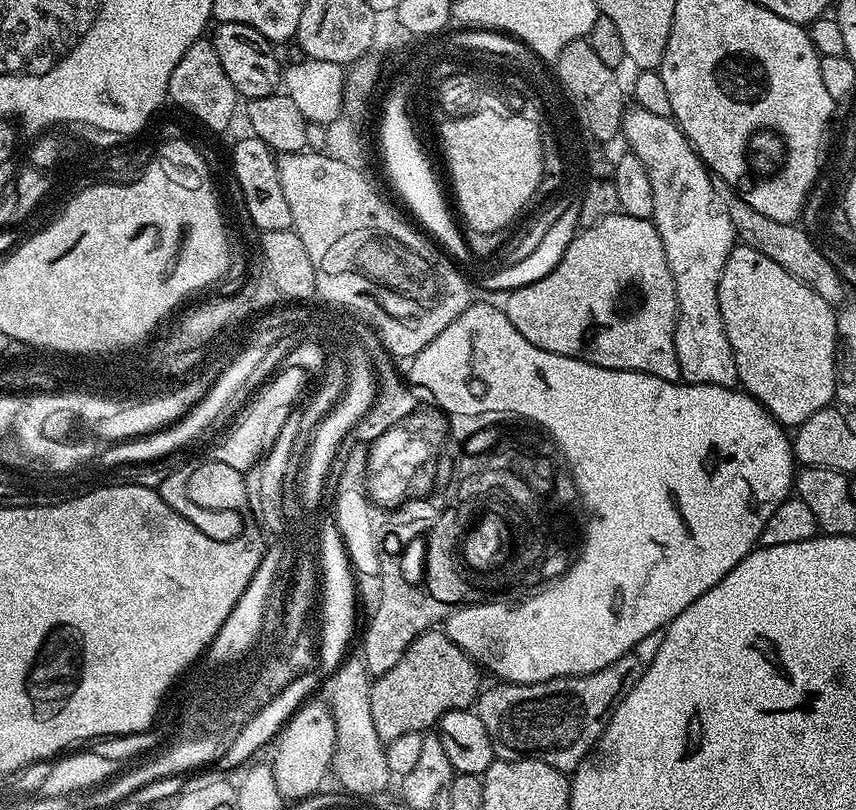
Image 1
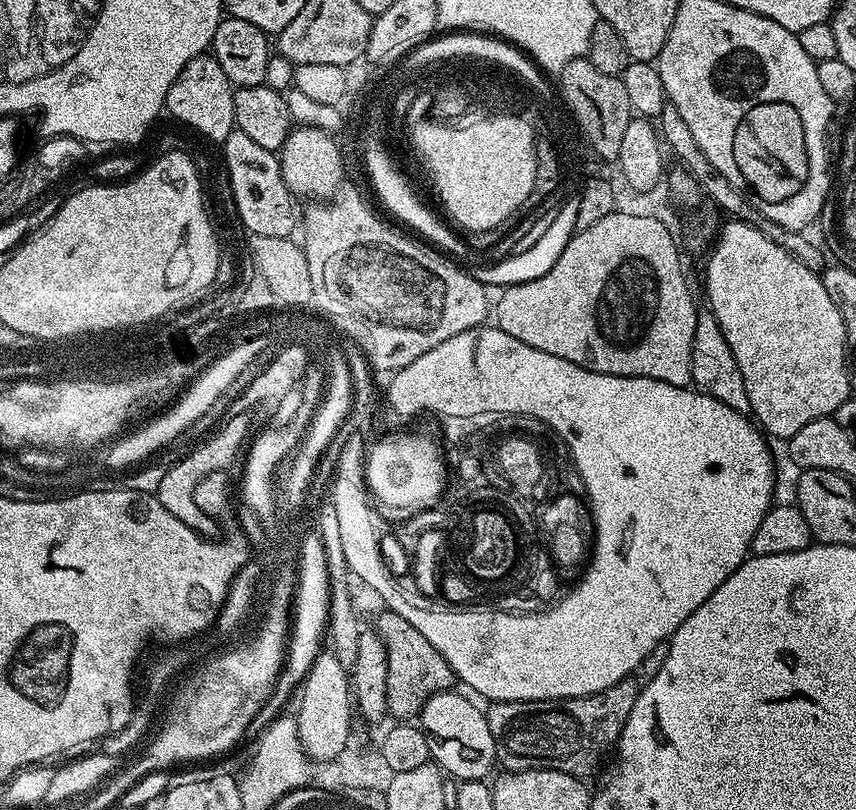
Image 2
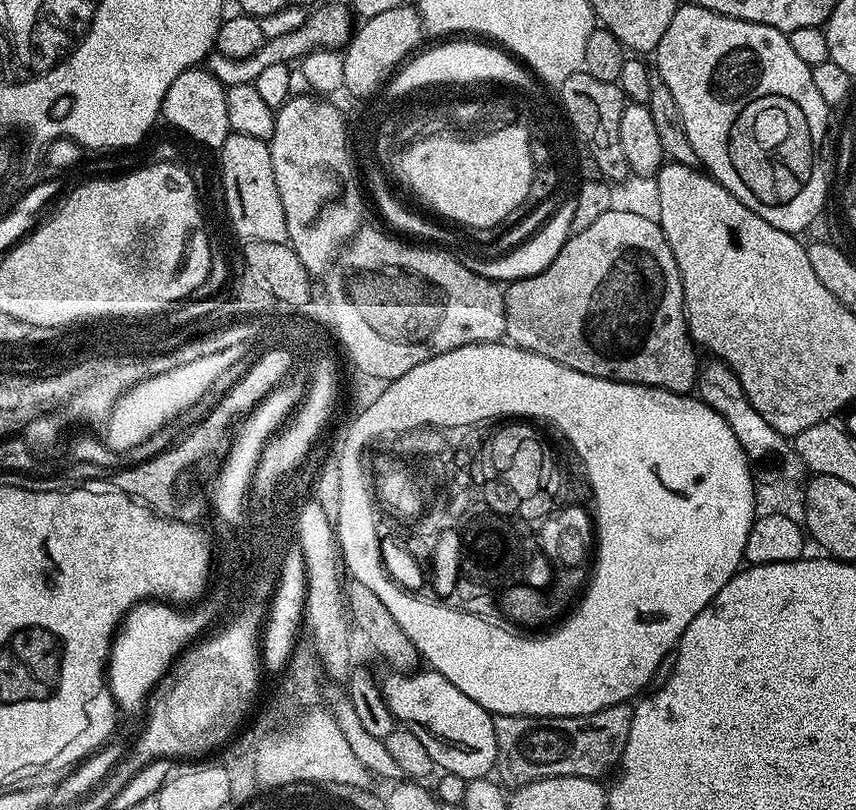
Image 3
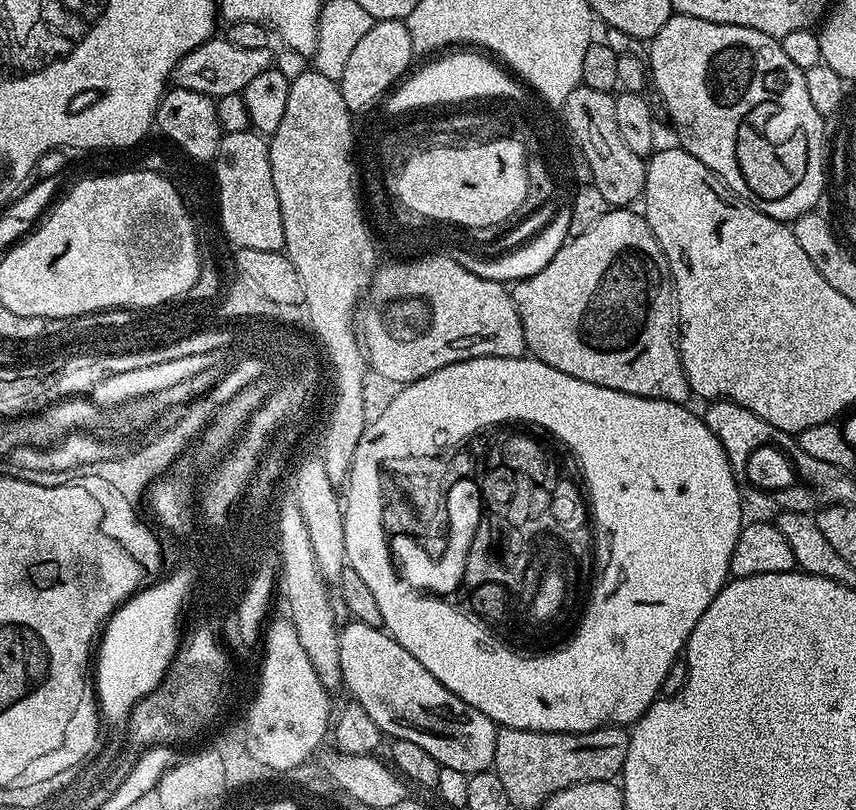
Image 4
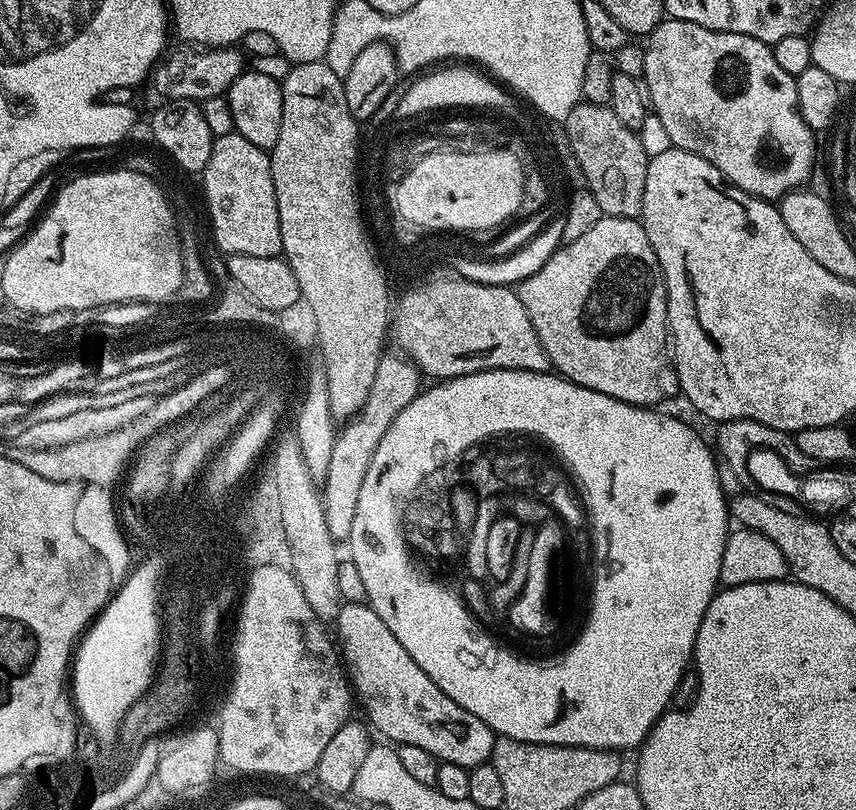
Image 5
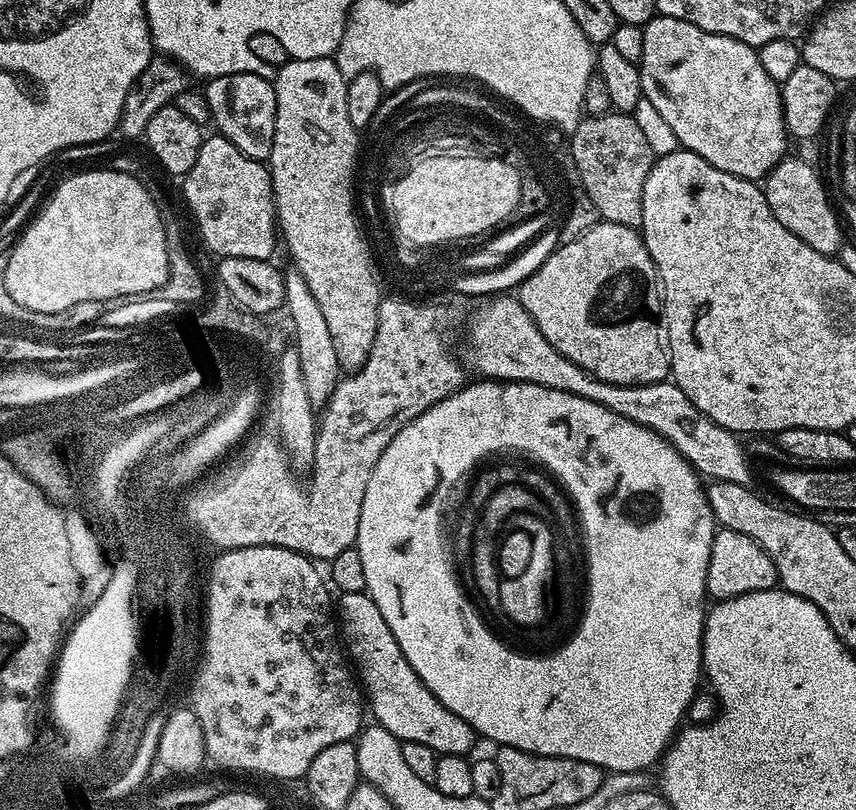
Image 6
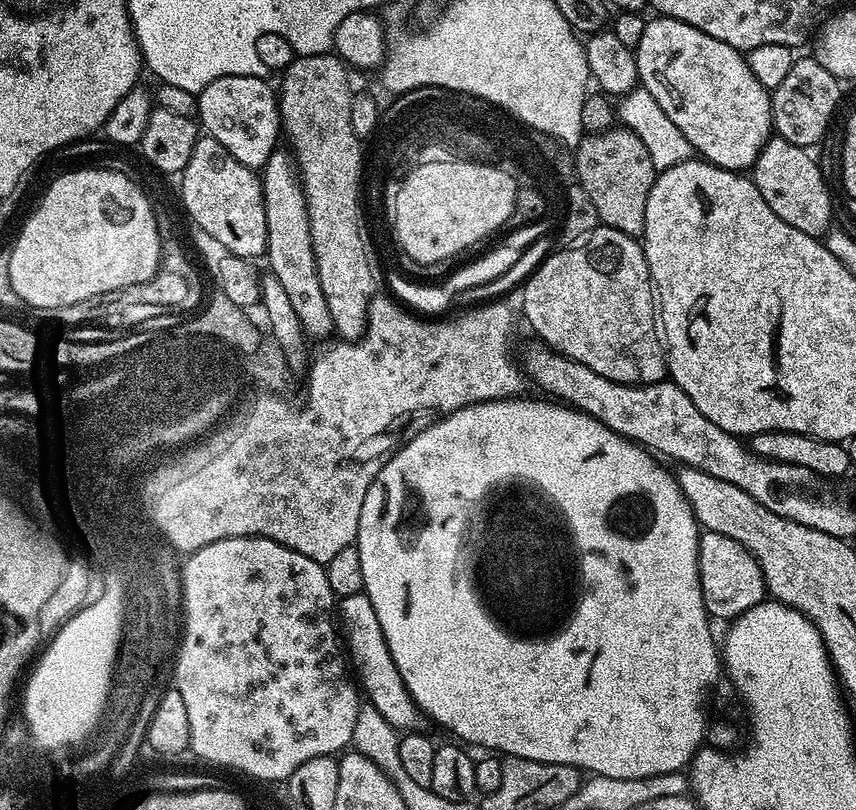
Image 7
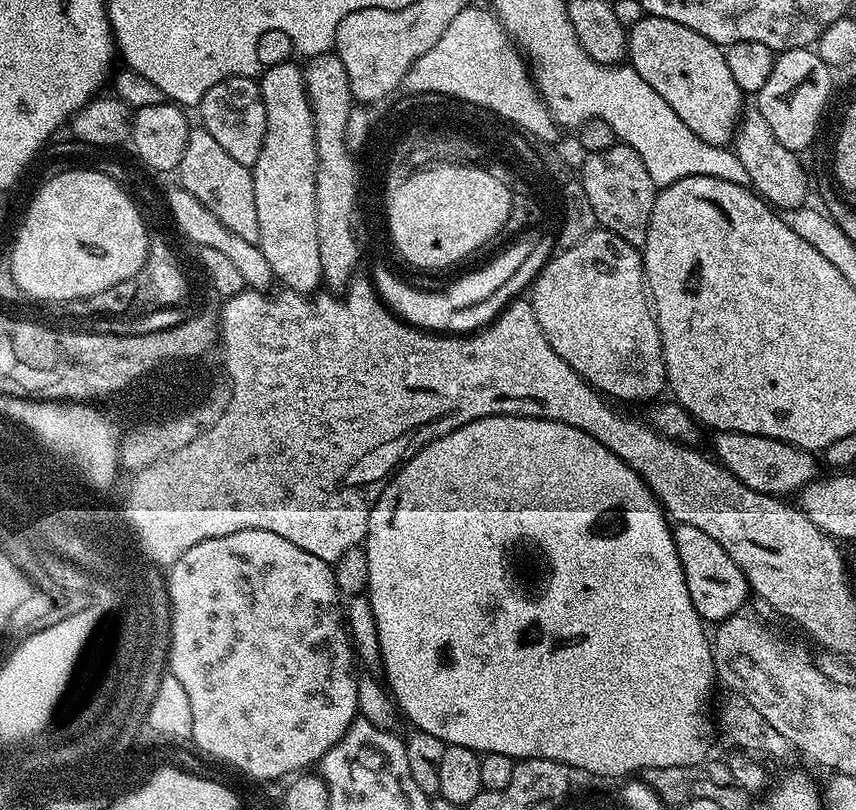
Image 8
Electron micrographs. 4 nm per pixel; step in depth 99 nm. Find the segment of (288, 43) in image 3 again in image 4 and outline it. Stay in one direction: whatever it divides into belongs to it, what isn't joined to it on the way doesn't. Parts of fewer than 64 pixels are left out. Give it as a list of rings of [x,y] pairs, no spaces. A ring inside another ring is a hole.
[[[216,36],[184,55],[175,66],[172,80],[179,88],[195,90],[213,99],[225,97],[226,94],[243,93],[258,74],[273,67],[272,51],[271,47],[258,50],[243,49],[234,46],[226,38]]]

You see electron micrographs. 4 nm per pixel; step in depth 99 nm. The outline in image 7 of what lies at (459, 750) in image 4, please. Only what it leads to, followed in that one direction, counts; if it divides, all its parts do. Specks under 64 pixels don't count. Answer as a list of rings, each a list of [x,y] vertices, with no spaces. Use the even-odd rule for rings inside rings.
[[[364,593],[341,597],[338,602],[338,624],[349,657],[354,663],[355,675],[365,692],[367,701],[374,705],[375,709],[386,718],[386,722],[390,722],[396,729],[413,729],[417,725],[415,723],[418,718],[420,719],[420,711],[390,656],[385,635],[382,634],[370,598]]]

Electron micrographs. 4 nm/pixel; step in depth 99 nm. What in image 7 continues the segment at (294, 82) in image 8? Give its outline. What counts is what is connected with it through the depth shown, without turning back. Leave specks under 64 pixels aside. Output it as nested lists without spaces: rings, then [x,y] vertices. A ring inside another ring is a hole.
[[[275,150],[270,154],[262,169],[260,185],[266,206],[267,271],[282,282],[305,337],[328,335],[331,337],[334,329],[330,318],[330,306],[326,306],[326,294],[322,294],[322,282],[318,282],[304,191],[300,188],[296,162],[287,151]]]

